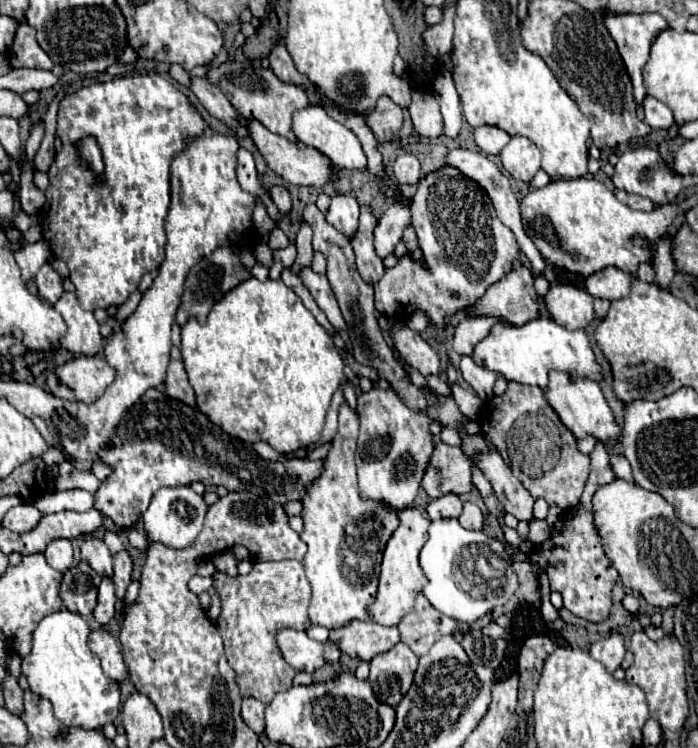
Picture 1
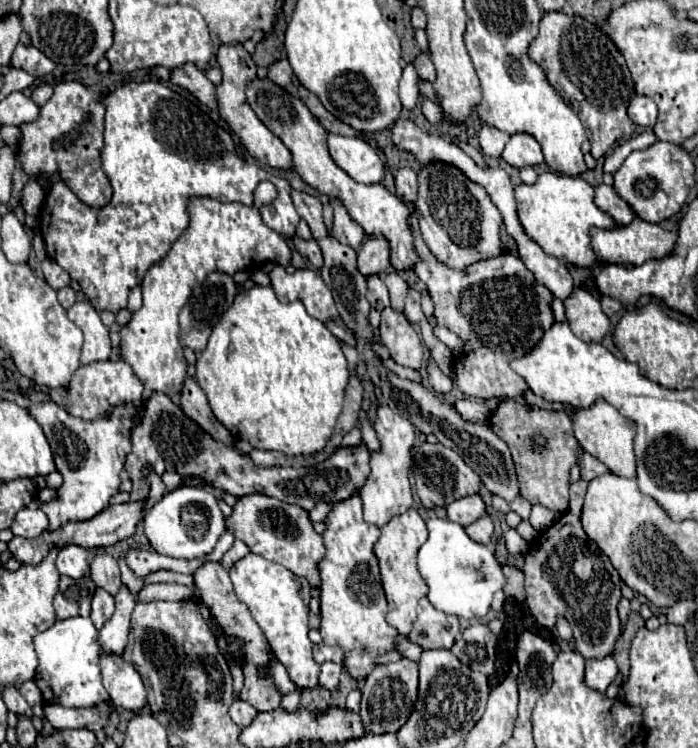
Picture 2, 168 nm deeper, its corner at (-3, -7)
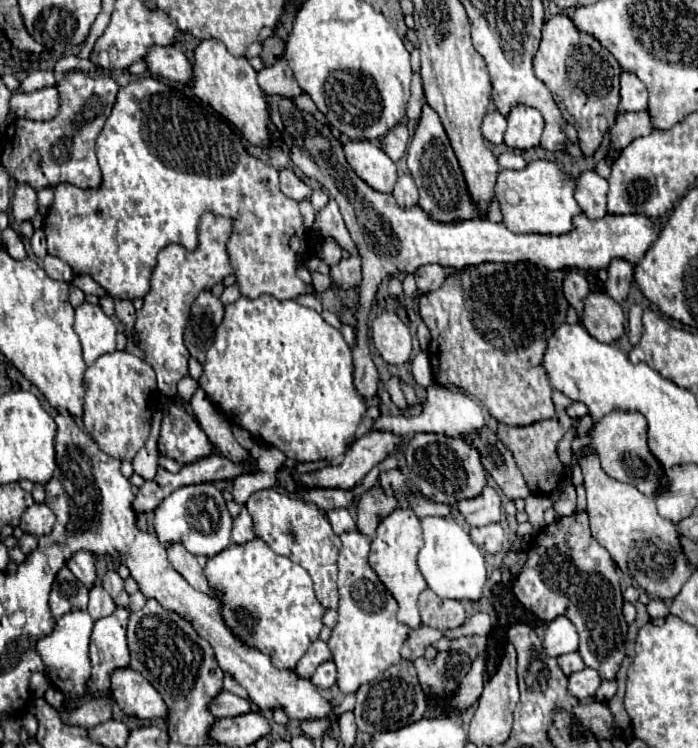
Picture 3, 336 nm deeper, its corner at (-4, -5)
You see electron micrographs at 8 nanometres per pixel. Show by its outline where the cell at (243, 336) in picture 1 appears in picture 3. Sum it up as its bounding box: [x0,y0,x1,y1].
[198,294,366,464]

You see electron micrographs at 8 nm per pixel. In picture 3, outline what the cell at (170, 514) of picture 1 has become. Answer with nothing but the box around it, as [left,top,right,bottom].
[154,484,232,556]

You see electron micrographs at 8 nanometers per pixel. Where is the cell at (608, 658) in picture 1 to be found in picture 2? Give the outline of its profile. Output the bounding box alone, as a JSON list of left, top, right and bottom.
[585,656,617,692]

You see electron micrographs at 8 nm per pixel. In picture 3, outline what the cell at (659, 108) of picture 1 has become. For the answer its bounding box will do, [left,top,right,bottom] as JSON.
[620,72,648,112]

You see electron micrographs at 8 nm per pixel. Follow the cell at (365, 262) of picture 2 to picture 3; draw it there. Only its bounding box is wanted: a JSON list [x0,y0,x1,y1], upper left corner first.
[330,256,362,288]

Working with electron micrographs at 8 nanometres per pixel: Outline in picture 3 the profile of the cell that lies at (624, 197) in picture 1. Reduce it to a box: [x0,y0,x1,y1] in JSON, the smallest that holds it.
[576,172,608,220]

